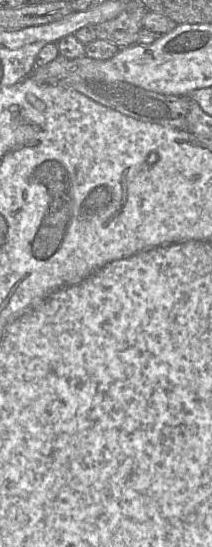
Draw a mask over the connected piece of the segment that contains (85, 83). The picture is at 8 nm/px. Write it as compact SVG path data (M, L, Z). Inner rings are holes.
M59 56L52 62L36 66L31 77L38 85L73 89L91 100L140 121L187 130L188 99L147 90L127 82L111 60L97 60L87 56L68 59Z

